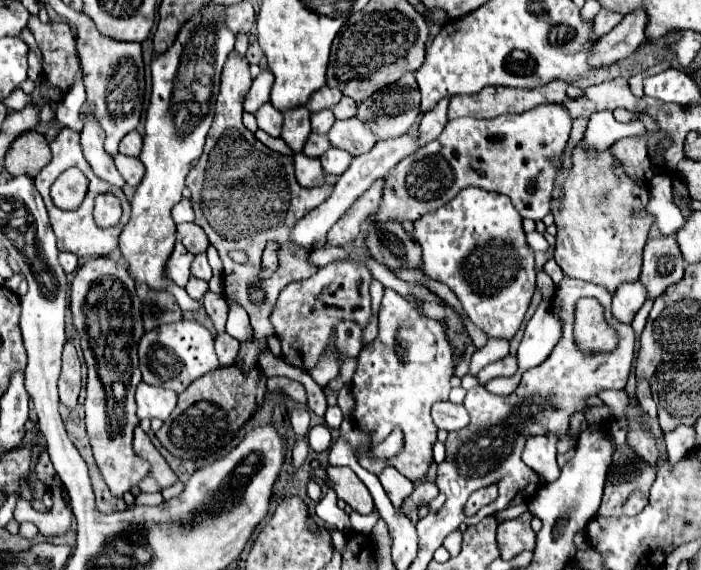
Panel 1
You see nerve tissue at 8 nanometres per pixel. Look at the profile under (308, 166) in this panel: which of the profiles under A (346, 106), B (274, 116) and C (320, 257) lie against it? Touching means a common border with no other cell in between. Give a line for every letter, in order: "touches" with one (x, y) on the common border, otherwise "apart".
A: apart
B: apart
C: apart

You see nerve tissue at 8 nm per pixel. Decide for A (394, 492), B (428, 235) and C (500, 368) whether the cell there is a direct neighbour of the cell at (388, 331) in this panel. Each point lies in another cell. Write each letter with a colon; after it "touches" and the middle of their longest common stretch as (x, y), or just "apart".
A: touches (399, 472)
B: apart
C: apart

